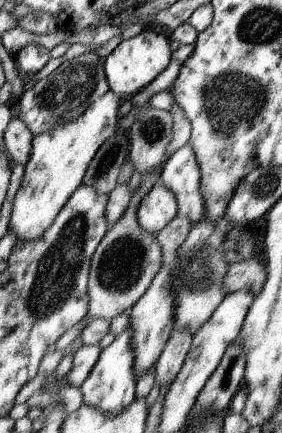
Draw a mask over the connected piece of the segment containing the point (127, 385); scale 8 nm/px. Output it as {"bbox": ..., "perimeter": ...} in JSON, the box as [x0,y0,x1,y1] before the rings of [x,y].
{"bbox":[80,327,137,416],"perimeter":[[[128,327],[108,345],[101,349],[99,358],[95,361],[94,367],[90,370],[88,377],[80,387],[83,395],[83,404],[95,407],[107,416],[122,414],[128,406],[135,401],[137,379],[133,370],[133,351],[131,348],[131,329]]]}

